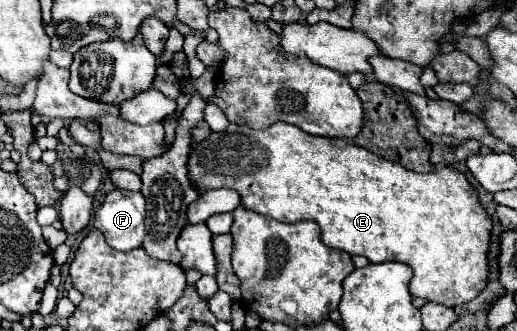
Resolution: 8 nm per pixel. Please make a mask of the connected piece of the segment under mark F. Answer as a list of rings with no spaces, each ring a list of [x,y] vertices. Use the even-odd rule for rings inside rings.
[[[111,190],[99,212],[95,228],[105,234],[105,240],[115,250],[139,248],[145,236],[145,198],[141,192]]]

